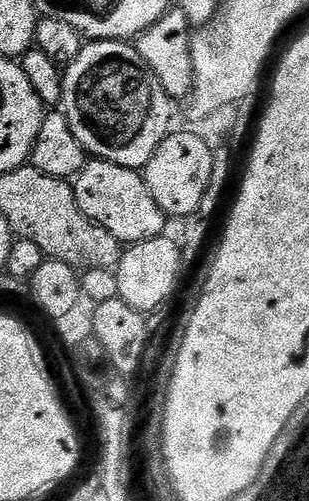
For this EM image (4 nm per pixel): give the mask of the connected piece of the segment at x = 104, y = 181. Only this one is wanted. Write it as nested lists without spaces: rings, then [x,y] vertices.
[[[89,160],[81,172],[73,179],[77,208],[85,212],[89,220],[96,222],[105,232],[109,232],[121,244],[144,242],[160,237],[169,225],[169,219],[162,208],[153,200],[145,184],[142,173],[138,170],[121,168],[121,164]]]

